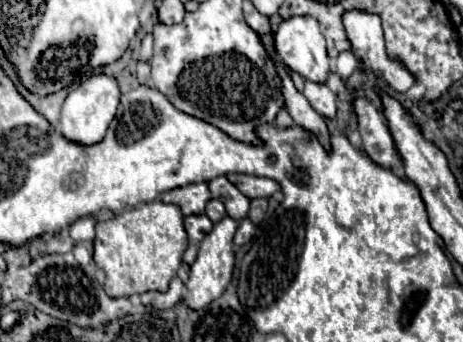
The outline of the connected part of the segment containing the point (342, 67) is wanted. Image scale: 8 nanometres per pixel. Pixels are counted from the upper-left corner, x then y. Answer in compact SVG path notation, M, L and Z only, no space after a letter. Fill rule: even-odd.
M345 51L343 55L339 55L337 57L337 61L335 61L335 73L345 81L355 69L357 69L357 57L351 53L351 51Z

